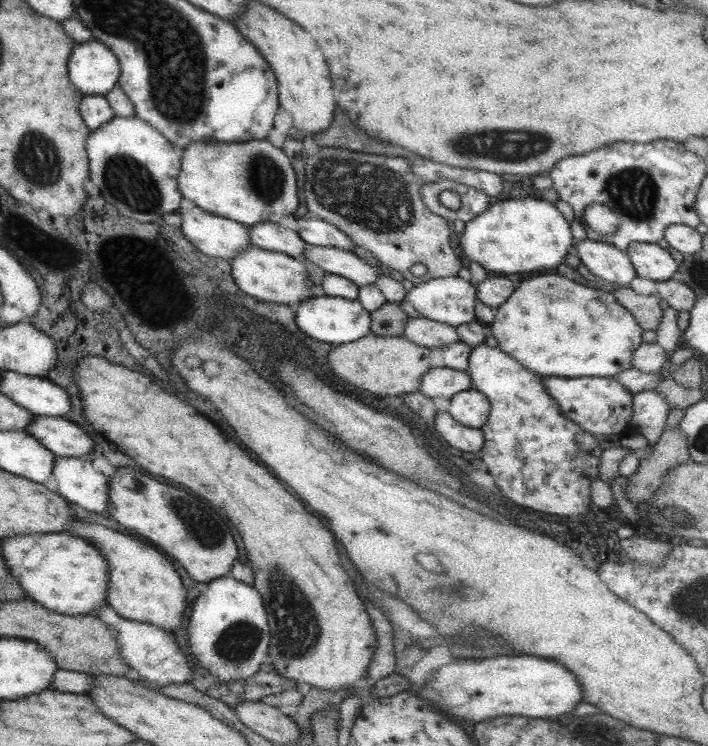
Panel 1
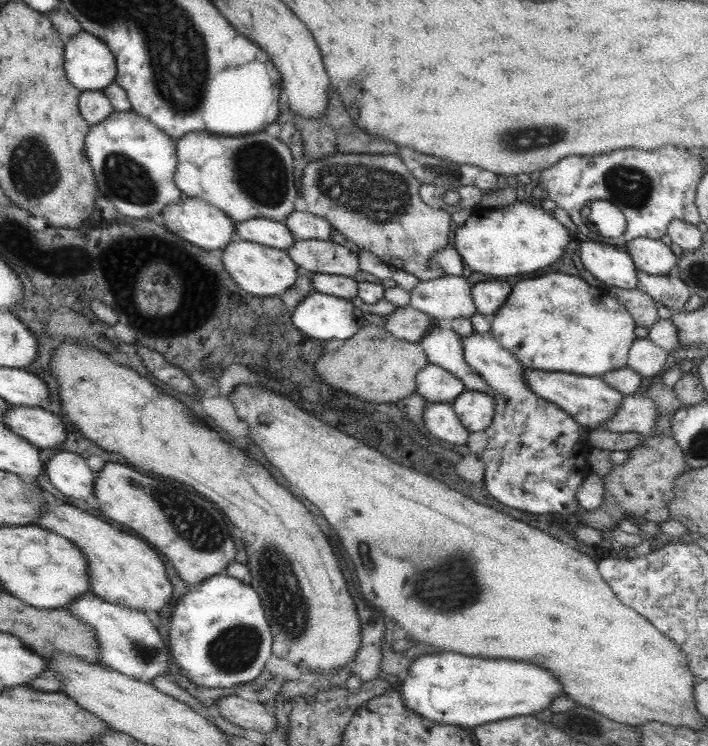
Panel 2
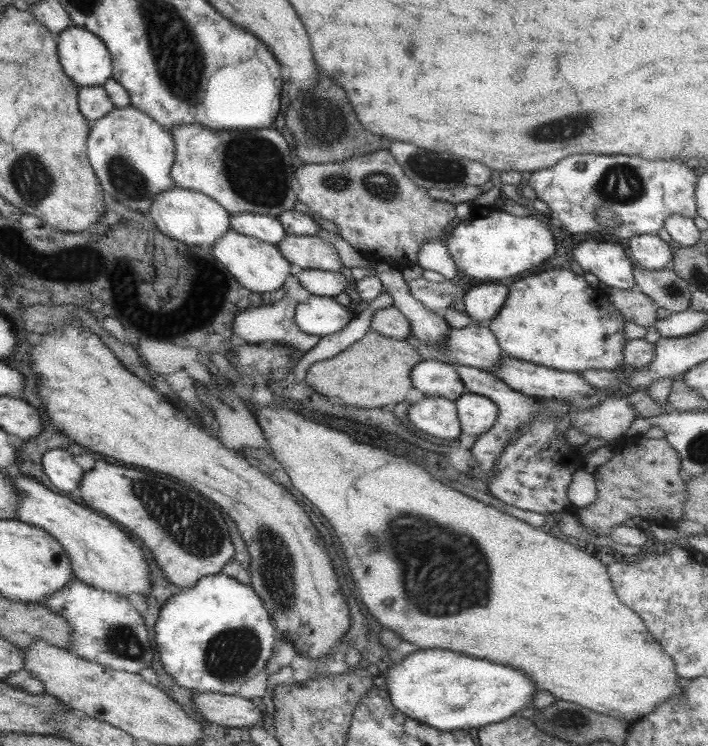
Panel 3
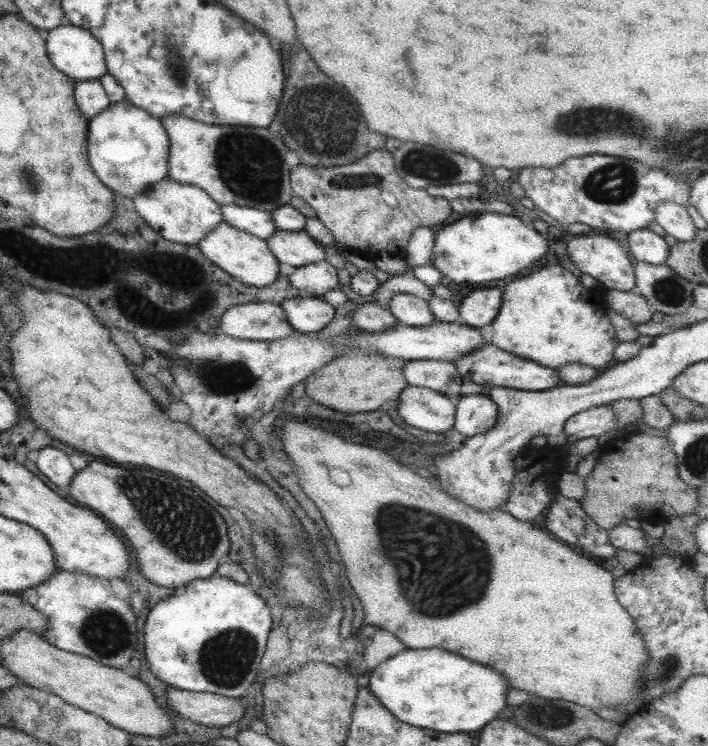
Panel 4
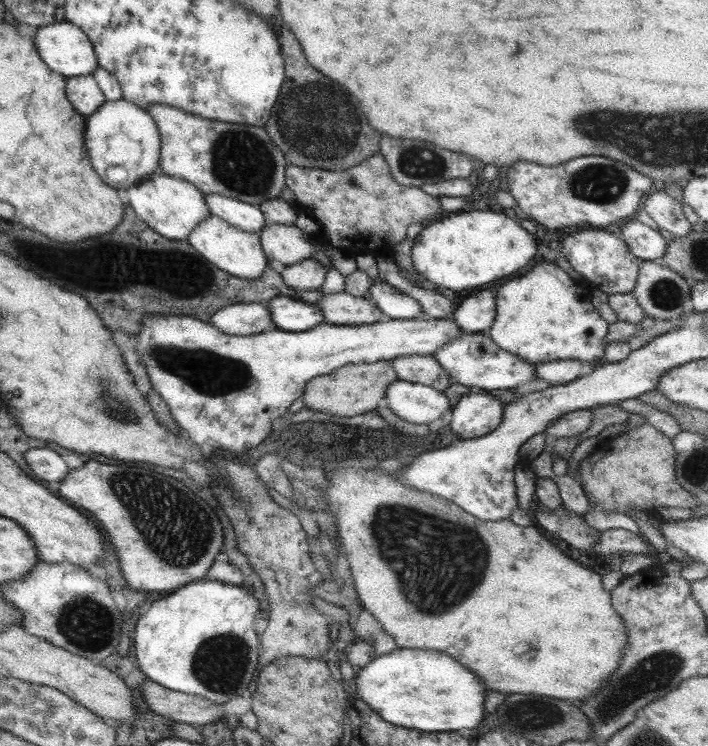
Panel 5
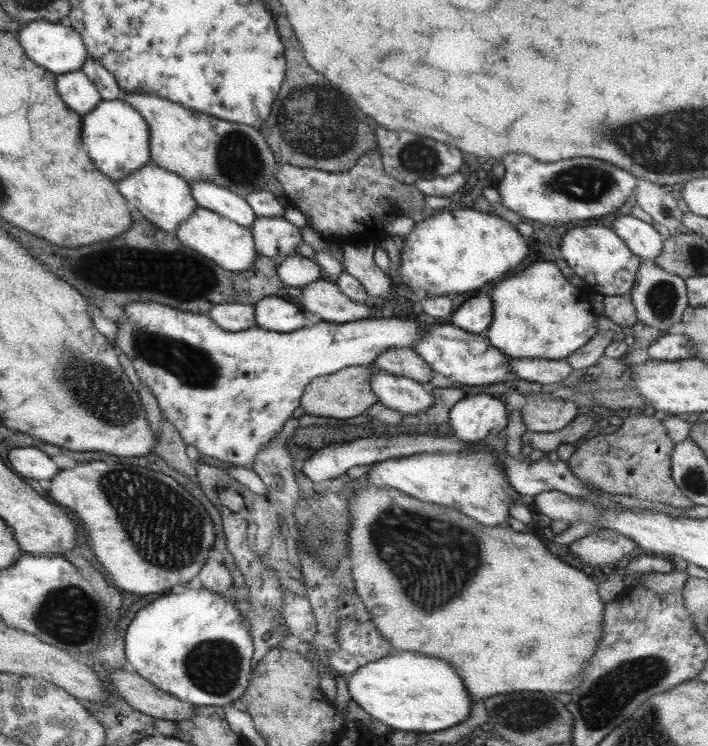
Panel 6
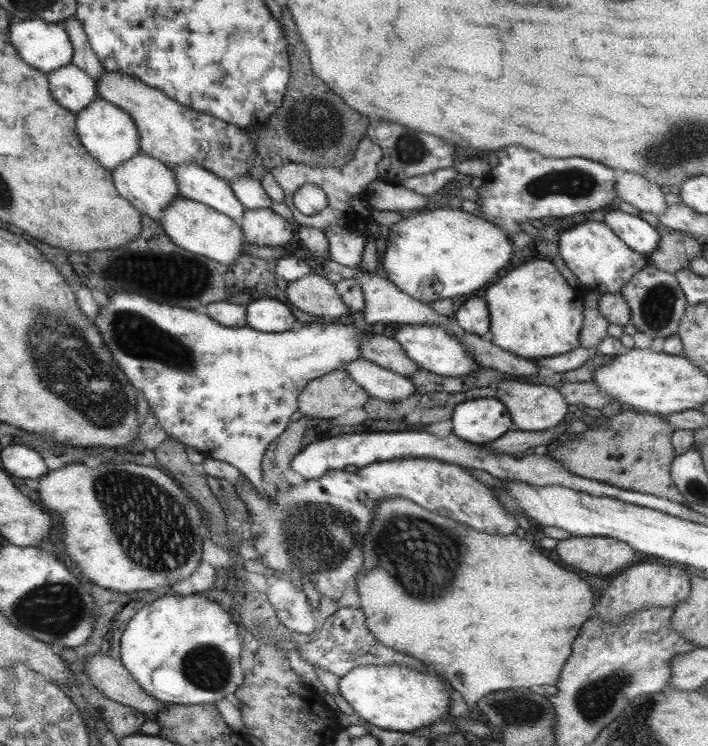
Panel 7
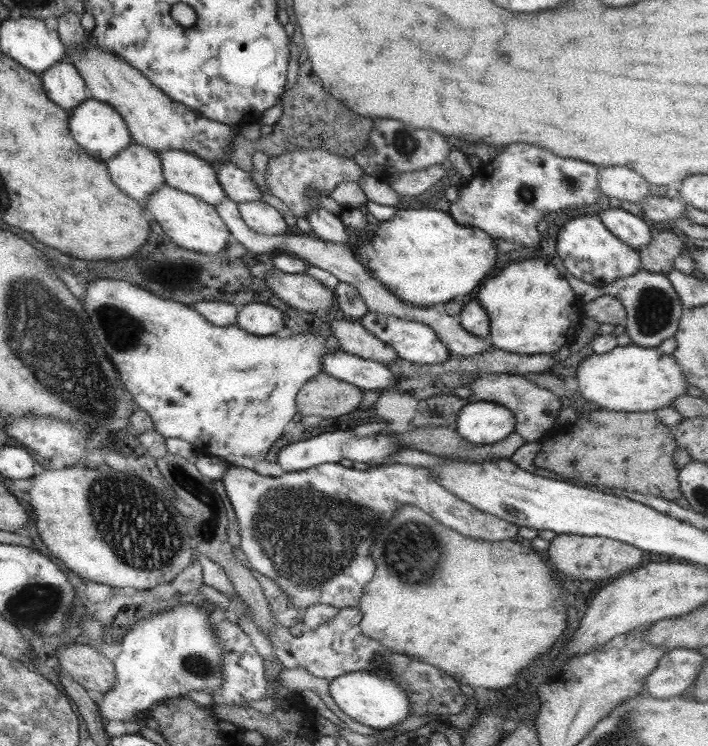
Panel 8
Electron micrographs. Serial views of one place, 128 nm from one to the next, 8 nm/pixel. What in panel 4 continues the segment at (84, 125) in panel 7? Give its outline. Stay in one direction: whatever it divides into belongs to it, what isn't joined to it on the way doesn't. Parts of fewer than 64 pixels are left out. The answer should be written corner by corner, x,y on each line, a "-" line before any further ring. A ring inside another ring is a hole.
123,100
88,120
87,158
93,174
109,190
132,199
167,178
168,138
160,119

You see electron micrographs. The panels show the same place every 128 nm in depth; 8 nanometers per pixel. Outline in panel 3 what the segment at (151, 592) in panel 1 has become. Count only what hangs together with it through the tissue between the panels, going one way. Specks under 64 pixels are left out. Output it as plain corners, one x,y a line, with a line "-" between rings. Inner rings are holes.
9,474
9,481
16,488
15,519
48,532
64,549
69,559
73,578
90,587
114,592
118,595
148,594
150,580
147,563
141,549
118,527
102,518
84,504
71,502
59,494
53,494
43,484
29,476

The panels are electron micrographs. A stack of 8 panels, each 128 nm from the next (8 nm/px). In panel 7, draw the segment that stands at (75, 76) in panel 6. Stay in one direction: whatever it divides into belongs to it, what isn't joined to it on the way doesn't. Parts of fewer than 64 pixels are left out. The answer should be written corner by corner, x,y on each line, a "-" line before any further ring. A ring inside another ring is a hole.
70,62
45,74
50,95
65,110
76,113
96,96
96,83

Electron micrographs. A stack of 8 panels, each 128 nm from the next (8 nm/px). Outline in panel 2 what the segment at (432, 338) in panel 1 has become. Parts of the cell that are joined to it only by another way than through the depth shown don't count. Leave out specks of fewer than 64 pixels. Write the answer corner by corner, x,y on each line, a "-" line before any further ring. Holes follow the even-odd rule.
408,304
385,315
382,327
389,335
415,344
425,336
433,321
435,319
432,319
430,314

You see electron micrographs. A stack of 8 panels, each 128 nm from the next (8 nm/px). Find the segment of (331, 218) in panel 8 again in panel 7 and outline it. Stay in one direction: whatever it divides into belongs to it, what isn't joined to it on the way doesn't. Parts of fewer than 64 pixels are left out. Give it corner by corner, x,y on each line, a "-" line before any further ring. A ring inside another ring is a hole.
329,225
324,228
324,235
328,242
328,260
333,260
341,266
359,268
359,273
367,273
357,265
366,242
354,227
340,227

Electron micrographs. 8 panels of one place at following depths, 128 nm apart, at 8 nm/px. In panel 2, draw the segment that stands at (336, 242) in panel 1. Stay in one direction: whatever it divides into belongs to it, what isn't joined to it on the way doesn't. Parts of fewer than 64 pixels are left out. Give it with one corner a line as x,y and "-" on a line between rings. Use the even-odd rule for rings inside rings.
293,211
285,217
285,226
296,240
331,241
329,236
332,227
320,216
307,211

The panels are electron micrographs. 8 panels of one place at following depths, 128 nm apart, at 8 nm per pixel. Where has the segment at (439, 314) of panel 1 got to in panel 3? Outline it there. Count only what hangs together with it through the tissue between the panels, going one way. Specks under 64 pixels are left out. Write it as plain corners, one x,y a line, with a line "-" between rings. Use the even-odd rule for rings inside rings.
423,277
413,278
406,282
409,294
420,302
423,307
435,312
443,312
451,307
453,298
461,298
465,291
451,283
449,279
442,282
432,282

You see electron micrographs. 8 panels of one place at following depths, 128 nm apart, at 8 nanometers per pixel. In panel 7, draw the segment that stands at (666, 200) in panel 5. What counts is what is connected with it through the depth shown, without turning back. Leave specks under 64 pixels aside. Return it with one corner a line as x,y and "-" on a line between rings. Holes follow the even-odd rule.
613,170
615,175
615,196
631,204
638,211
659,216
667,206
660,186
645,180
640,174

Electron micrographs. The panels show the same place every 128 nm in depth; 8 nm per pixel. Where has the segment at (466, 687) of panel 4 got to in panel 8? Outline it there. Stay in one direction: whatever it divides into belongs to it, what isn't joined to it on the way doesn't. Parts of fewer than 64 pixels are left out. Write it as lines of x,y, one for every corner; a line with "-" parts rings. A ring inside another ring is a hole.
361,671
351,672
332,678
327,685
327,690
328,695
345,716
369,728
385,729
409,715
410,708
405,692
388,677
379,677

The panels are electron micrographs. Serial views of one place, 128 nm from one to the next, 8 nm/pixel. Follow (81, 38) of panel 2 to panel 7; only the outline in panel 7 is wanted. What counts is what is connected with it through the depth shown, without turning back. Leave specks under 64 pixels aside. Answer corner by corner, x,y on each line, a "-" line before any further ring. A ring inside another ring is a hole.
41,19
21,20
7,26
8,43
15,49
17,56
31,68
44,74
67,64
71,60
71,48
67,33
56,23
48,23

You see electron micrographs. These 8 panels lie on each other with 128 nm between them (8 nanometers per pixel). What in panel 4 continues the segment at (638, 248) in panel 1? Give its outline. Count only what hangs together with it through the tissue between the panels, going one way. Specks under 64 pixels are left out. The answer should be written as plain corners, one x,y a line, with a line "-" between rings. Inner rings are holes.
647,227
632,230
626,235
628,252
633,261
652,265
663,264
669,249
662,236
653,233

